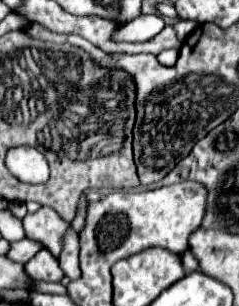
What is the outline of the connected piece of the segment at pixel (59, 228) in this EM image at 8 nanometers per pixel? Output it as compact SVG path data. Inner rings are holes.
M41 207L37 213L27 215L23 219L23 227L29 239L41 241L53 253L53 257L59 257L61 241L65 231L69 229L69 223L63 221L53 209Z

